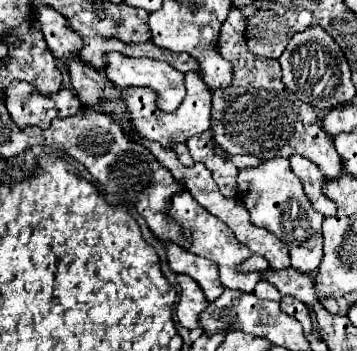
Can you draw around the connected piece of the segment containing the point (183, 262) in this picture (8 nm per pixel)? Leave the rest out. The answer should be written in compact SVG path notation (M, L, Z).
M166 241L164 247L166 247L168 265L174 273L184 273L184 275L192 277L204 289L204 295L210 301L220 295L220 289L224 289L224 285L220 283L218 269L216 269L216 265L212 265L212 261L202 259L194 253L188 253L172 241Z

